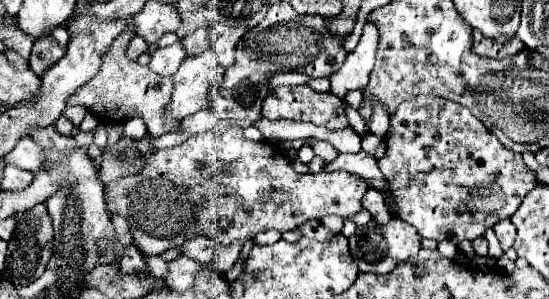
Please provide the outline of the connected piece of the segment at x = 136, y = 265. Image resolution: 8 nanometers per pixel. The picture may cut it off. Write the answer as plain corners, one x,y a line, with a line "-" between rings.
133,244
125,248
123,258
119,260
119,272
123,274
149,274
149,268
145,264
145,258

